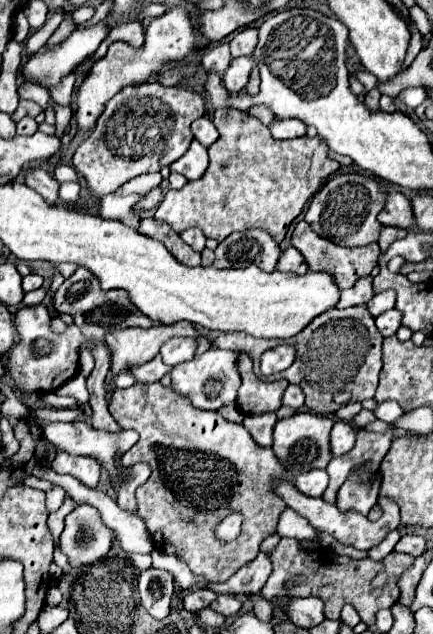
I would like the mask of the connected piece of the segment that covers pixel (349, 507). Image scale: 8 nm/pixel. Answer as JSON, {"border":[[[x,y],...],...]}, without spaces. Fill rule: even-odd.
{"border":[[[372,473],[372,477],[366,483],[358,483],[358,477],[352,475],[338,493],[338,507],[342,511],[358,511],[362,515],[366,515],[374,505],[376,505],[376,497],[380,491],[380,481],[382,475]]]}

